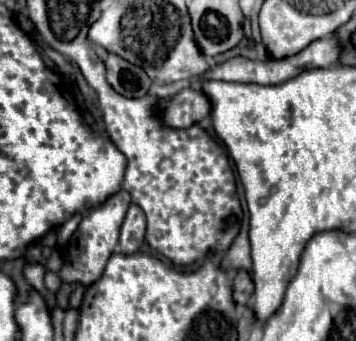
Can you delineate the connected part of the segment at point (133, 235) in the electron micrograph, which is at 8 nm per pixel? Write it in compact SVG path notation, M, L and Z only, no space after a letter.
M130 205L122 229L120 229L120 253L122 255L134 255L140 245L144 243L144 233L146 233L146 217L144 211L138 205Z

